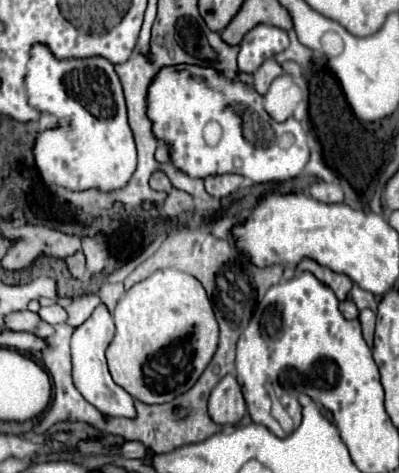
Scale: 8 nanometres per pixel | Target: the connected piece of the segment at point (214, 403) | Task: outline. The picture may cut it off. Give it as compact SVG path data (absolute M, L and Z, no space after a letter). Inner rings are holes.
M226 375L210 393L208 411L218 425L236 425L246 413L242 389L234 375ZM232 387L232 389L230 389Z

